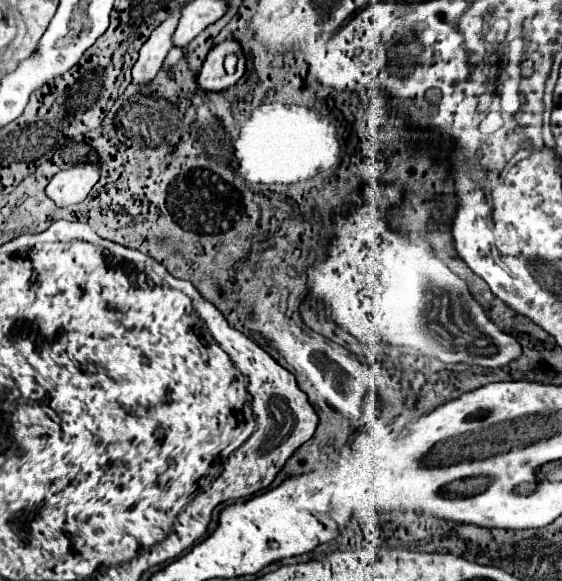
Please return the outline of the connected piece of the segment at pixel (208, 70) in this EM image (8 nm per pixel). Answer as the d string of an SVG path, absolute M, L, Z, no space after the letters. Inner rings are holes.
M226 39L218 45L214 45L198 73L198 85L206 91L224 91L230 85L234 85L244 75L244 53L240 49L240 43L236 39ZM234 51L238 55L238 69L234 75L226 75L224 71L224 57Z

